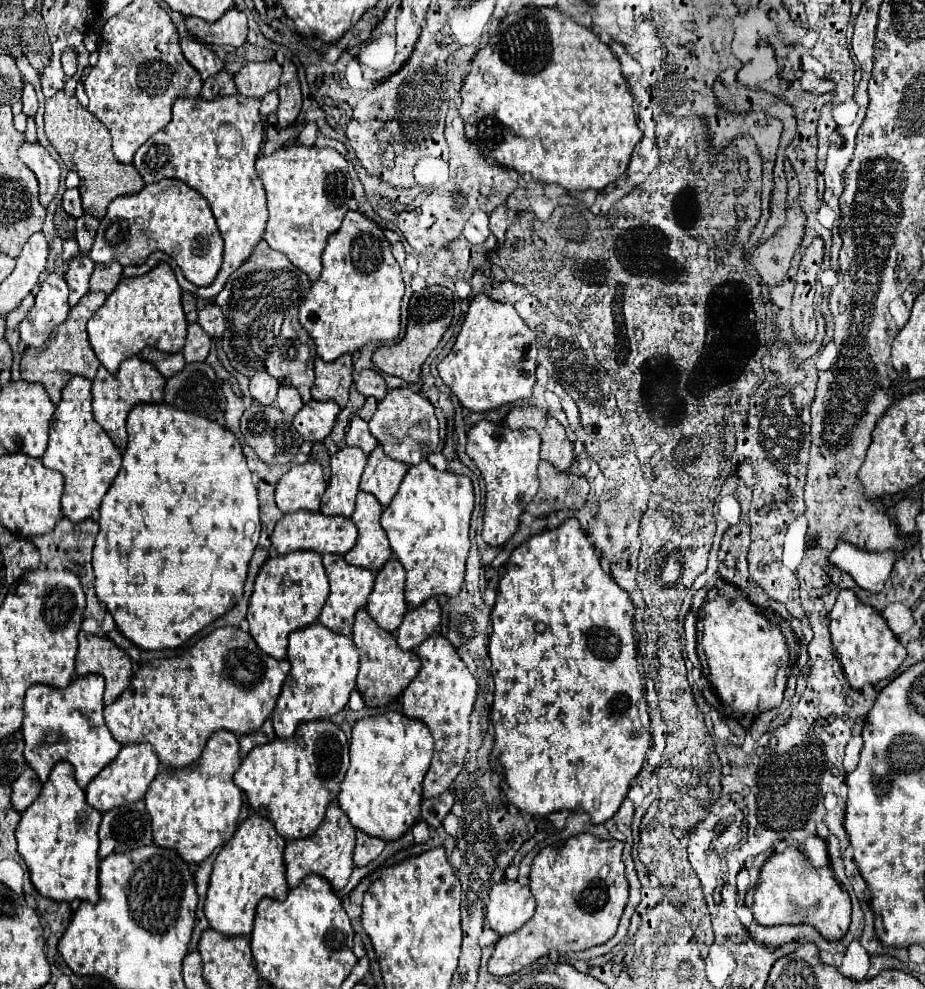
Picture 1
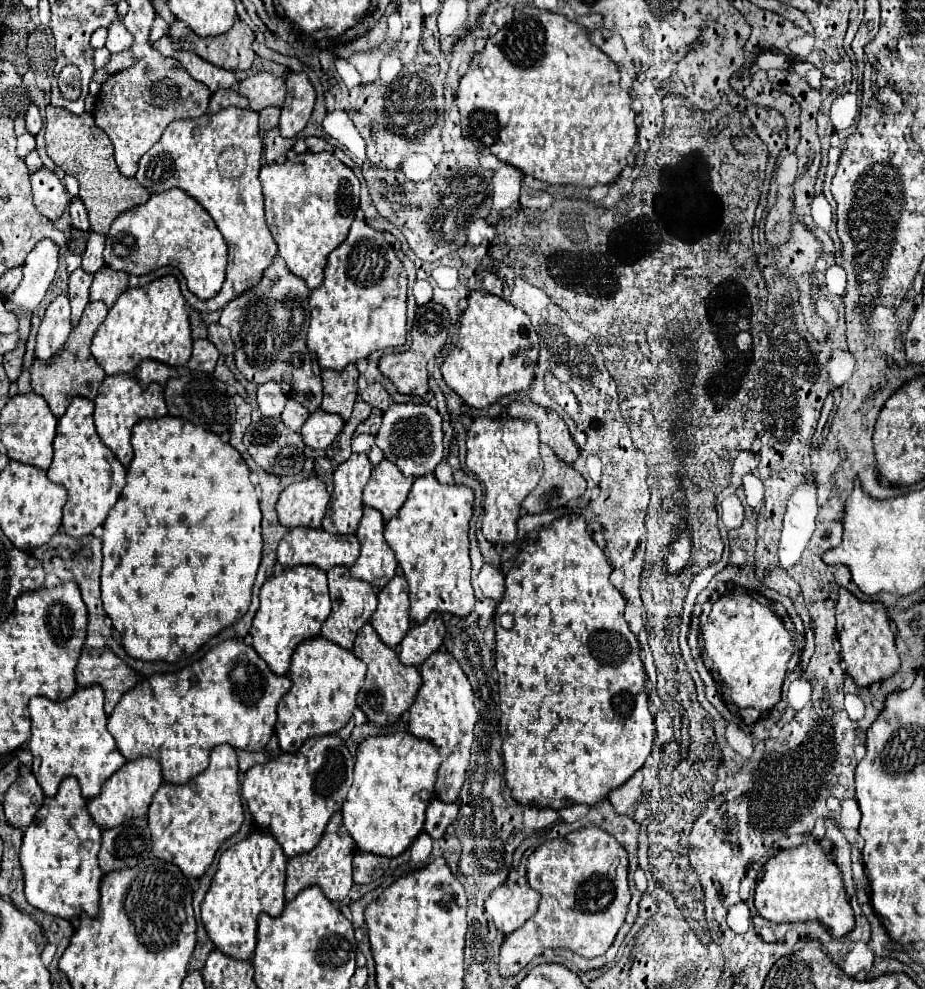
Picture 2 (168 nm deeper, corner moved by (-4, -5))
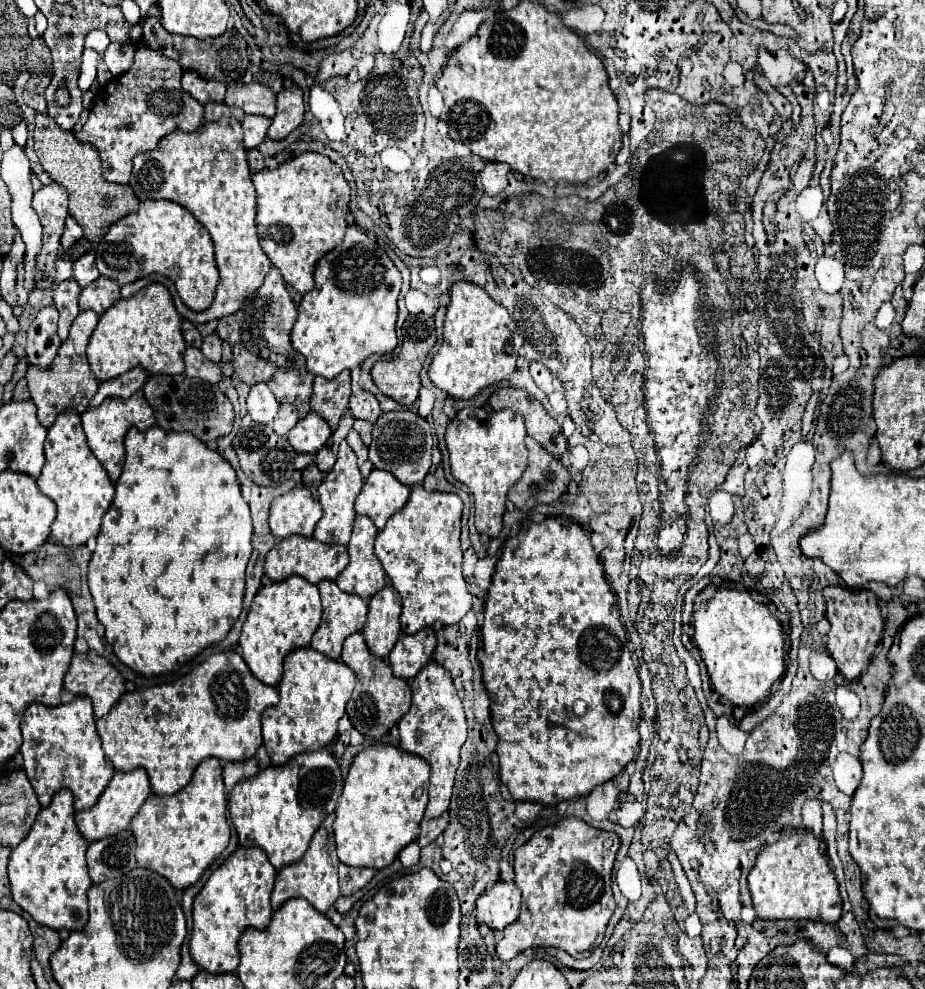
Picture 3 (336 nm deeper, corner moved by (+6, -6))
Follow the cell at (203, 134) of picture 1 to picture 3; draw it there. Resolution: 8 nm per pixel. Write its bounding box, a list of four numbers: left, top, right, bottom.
[129,117,271,323]

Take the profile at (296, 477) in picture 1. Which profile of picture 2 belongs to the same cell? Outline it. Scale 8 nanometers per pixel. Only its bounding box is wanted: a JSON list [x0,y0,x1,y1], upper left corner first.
[277,476,329,528]

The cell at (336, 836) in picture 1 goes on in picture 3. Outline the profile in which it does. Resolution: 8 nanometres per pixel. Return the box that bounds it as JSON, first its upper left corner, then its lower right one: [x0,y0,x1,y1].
[271,813,339,913]

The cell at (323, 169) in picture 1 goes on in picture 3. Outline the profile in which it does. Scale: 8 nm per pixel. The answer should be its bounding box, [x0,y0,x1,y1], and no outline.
[253,153,351,293]

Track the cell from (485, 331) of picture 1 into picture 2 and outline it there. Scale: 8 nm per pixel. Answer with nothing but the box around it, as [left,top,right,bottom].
[441,290,539,408]

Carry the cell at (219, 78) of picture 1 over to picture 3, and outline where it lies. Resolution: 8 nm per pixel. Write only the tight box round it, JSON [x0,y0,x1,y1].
[205,103,243,121]

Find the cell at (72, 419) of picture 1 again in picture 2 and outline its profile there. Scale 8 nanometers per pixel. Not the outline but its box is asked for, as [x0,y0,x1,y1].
[47,398,125,538]

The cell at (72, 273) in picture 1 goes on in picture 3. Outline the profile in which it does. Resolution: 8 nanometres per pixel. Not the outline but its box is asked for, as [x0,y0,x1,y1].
[53,279,81,341]

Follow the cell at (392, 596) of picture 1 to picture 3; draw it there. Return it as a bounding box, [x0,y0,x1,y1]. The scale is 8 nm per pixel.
[363,587,401,659]

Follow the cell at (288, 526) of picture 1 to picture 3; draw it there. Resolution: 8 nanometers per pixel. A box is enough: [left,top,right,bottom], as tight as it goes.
[265,535,349,583]

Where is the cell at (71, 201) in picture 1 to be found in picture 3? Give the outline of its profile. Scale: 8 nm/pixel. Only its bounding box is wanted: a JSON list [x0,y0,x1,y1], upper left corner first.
[61,215,83,249]

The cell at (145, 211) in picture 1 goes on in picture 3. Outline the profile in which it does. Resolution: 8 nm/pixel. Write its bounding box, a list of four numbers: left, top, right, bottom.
[97,201,219,311]

